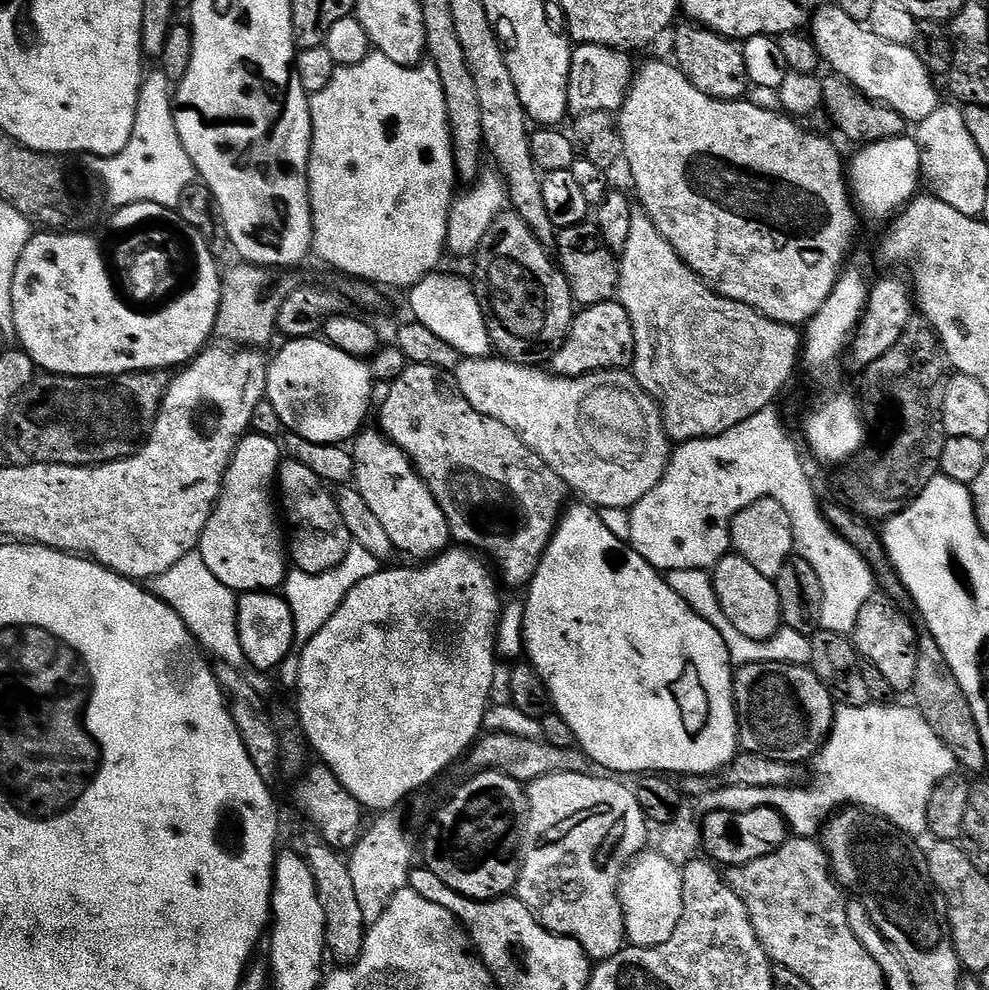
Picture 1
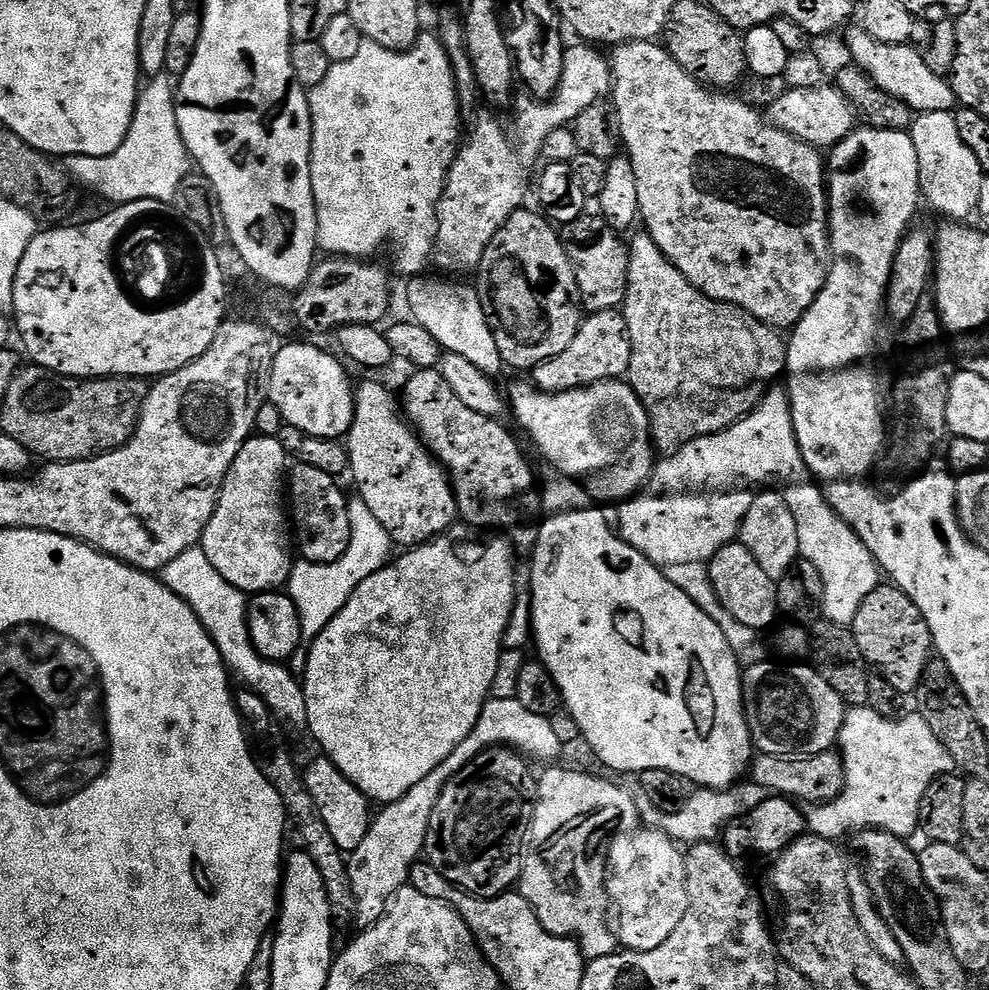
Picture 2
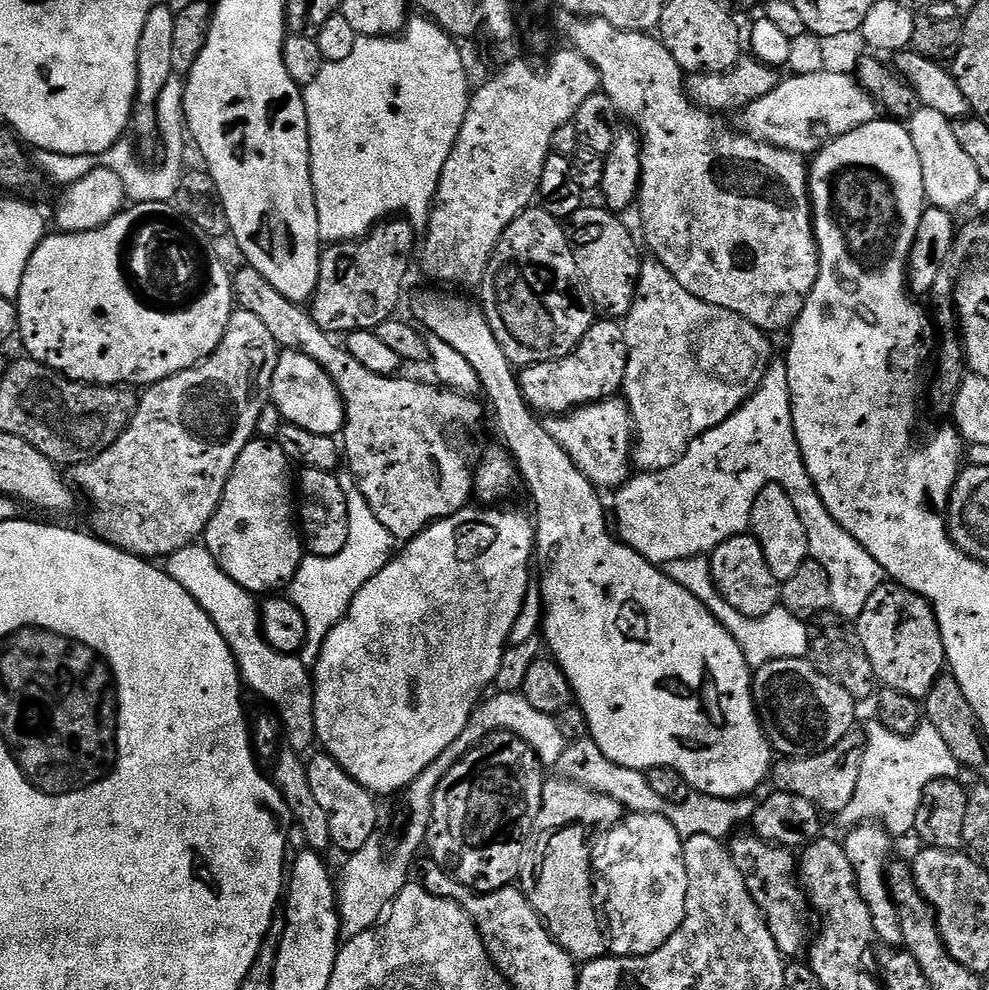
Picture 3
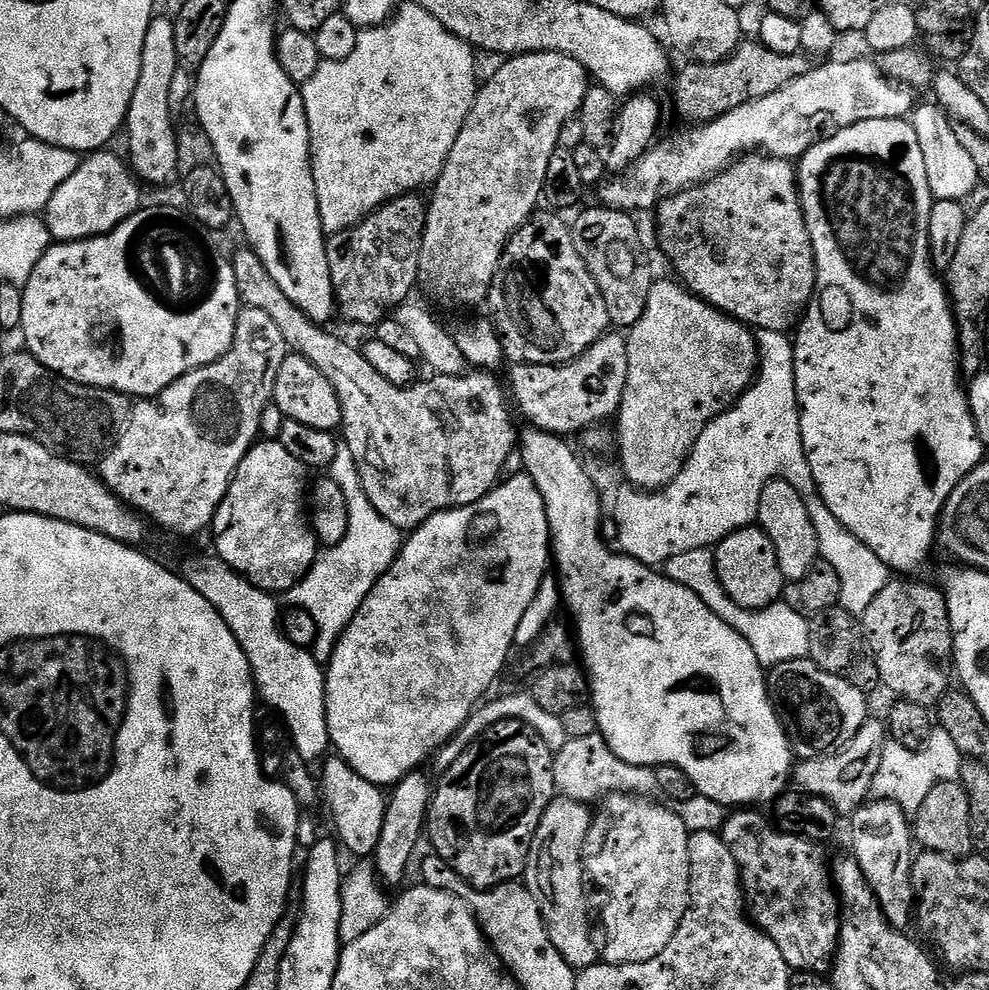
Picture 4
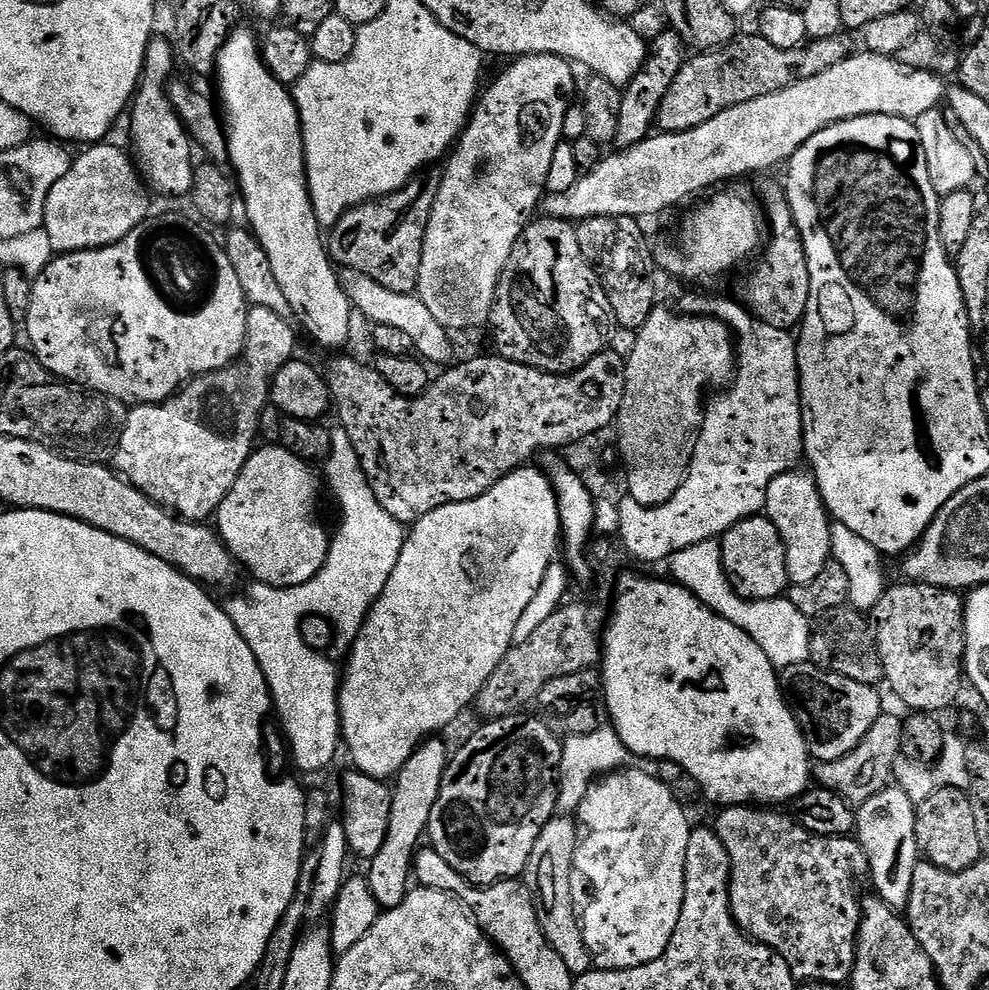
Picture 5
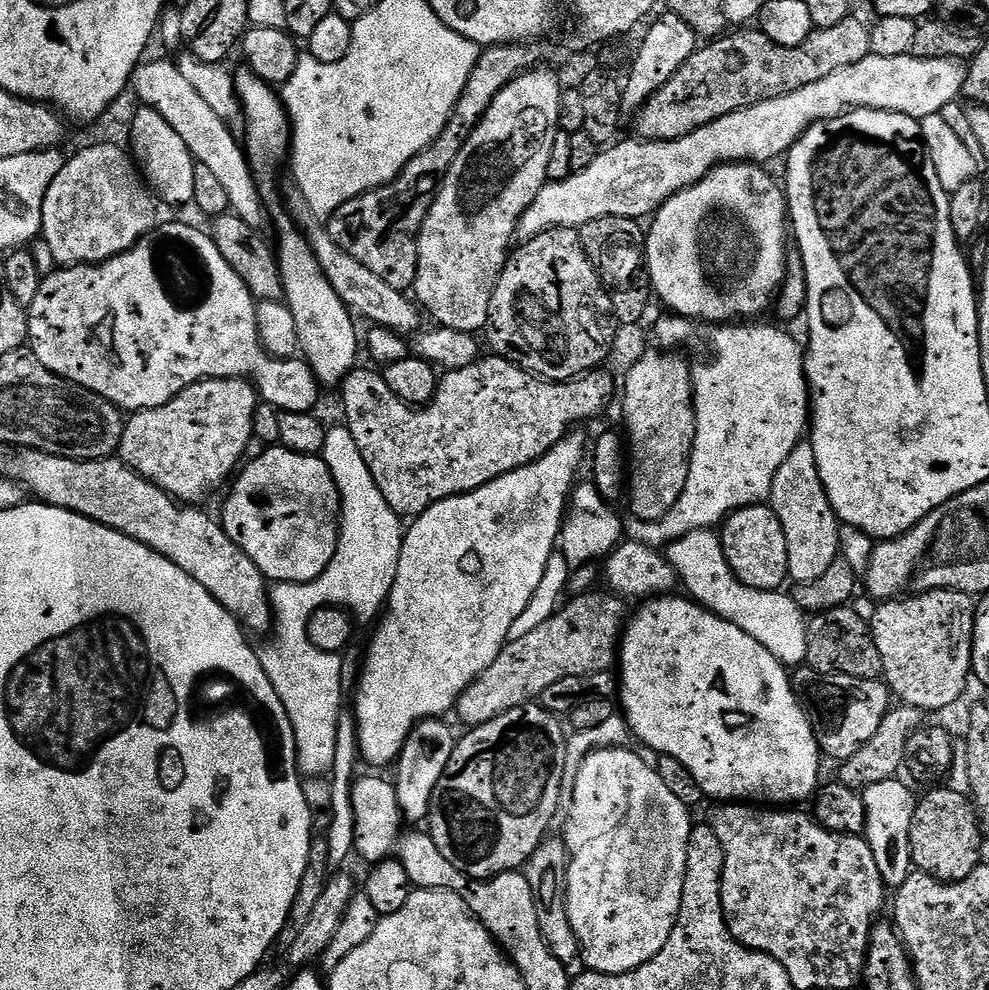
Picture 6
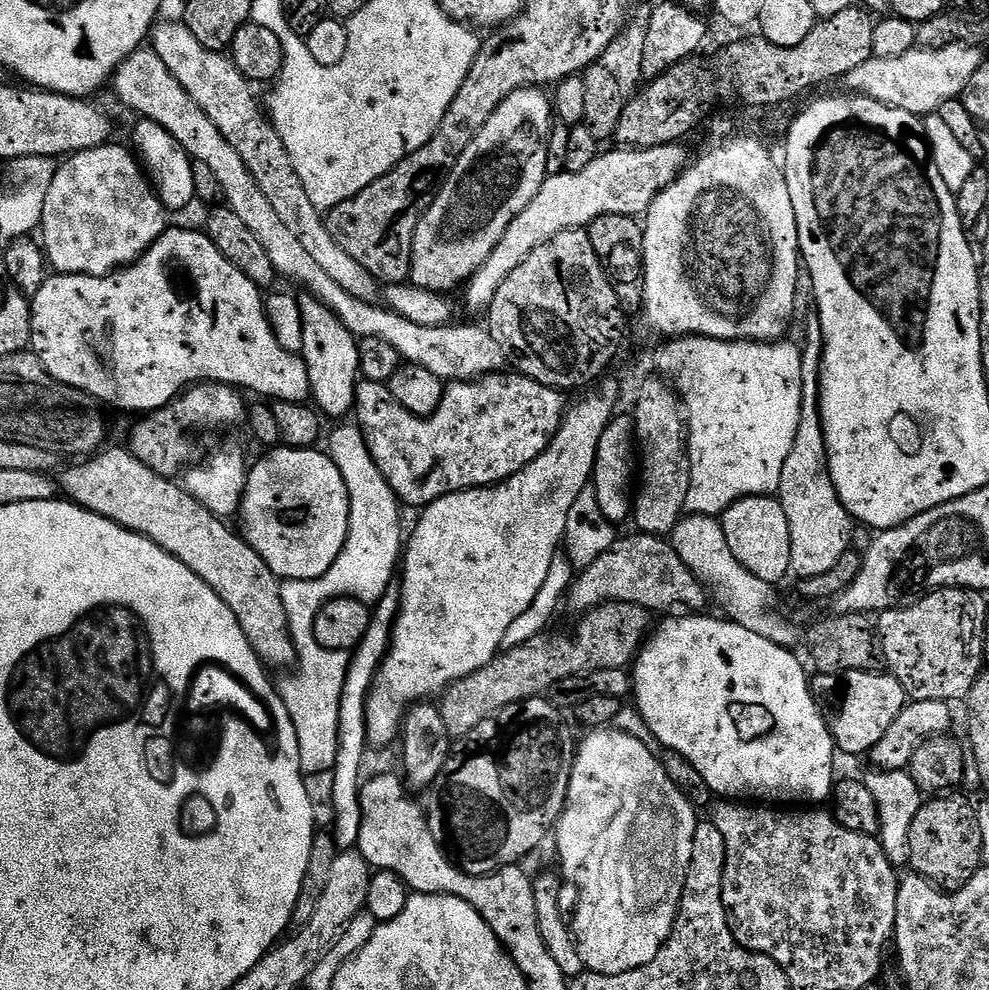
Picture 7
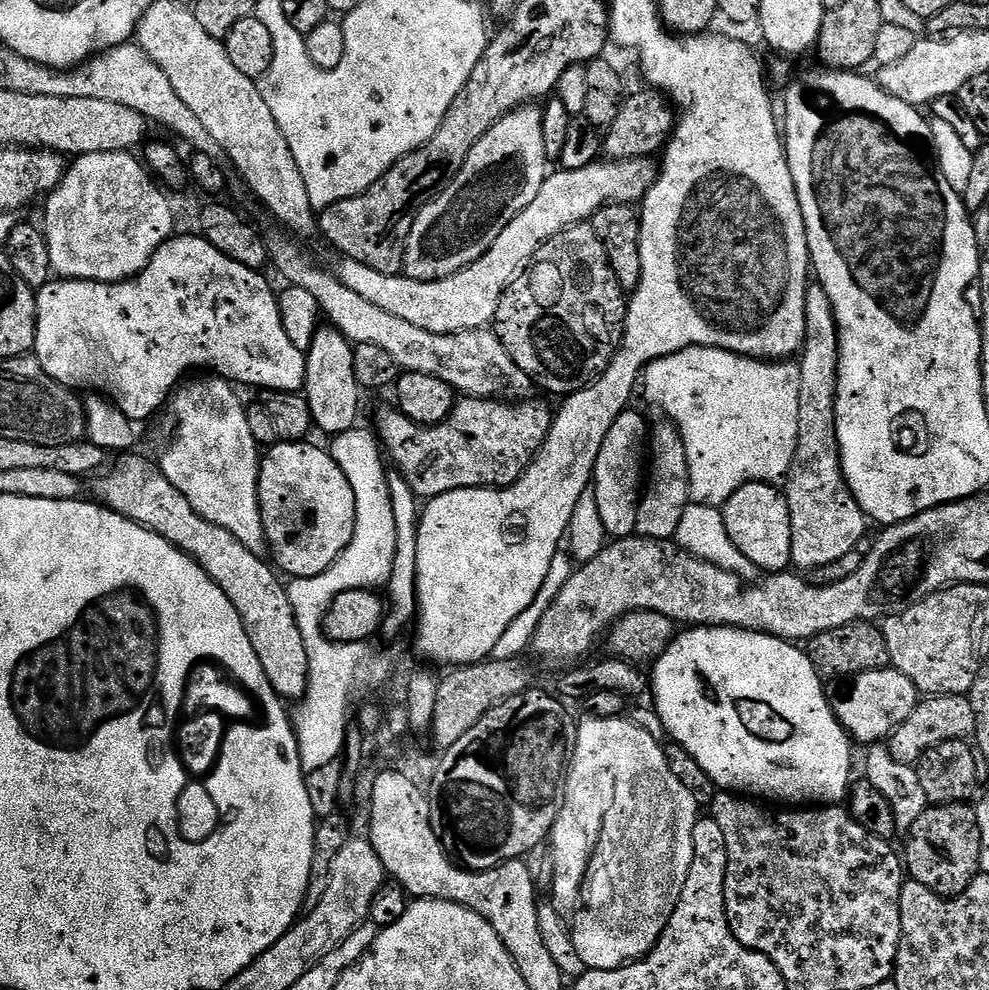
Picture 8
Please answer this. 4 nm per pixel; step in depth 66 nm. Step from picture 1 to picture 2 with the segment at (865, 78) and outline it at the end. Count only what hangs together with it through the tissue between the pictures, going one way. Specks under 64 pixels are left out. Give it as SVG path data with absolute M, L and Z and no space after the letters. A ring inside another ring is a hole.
M860 26L846 36L846 43L852 55L852 64L866 72L883 92L910 106L913 113L952 112L957 107L951 83L945 77L934 74L934 70L922 62L918 50L911 43L883 44L870 38L870 34Z

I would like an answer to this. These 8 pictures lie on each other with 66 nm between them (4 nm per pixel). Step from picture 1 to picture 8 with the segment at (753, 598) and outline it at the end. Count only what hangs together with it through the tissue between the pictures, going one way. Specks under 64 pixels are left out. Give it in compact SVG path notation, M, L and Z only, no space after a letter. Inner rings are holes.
M755 482L739 488L722 506L730 542L754 562L761 573L785 571L792 564L792 531L788 497L776 484Z

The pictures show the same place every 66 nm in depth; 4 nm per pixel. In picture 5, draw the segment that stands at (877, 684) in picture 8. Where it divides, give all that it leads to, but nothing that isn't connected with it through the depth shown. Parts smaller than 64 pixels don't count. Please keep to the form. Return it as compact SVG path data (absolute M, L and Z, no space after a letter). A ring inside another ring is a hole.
M811 662L786 666L779 669L778 675L784 700L804 733L808 755L813 761L829 764L838 758L846 758L882 715L880 696L873 685L823 672Z

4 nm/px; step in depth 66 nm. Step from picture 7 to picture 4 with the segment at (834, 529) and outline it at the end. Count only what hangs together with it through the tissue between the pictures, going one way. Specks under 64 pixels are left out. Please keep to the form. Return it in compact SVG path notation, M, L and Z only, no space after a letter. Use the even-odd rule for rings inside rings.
M771 480L760 492L758 526L774 542L774 554L778 558L778 566L782 570L785 581L791 582L806 578L806 574L817 562L820 555L818 538L814 530L814 522L810 522L810 514L806 510L806 502L794 486L785 480Z

